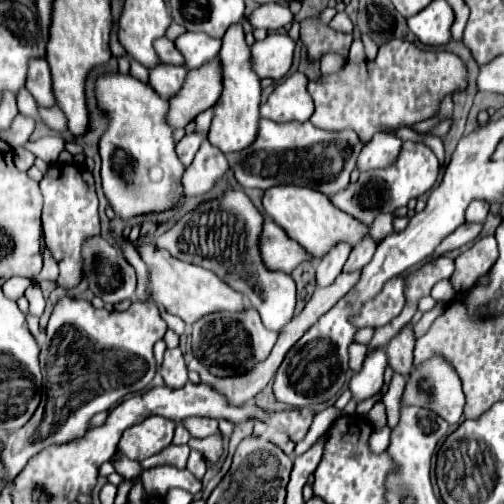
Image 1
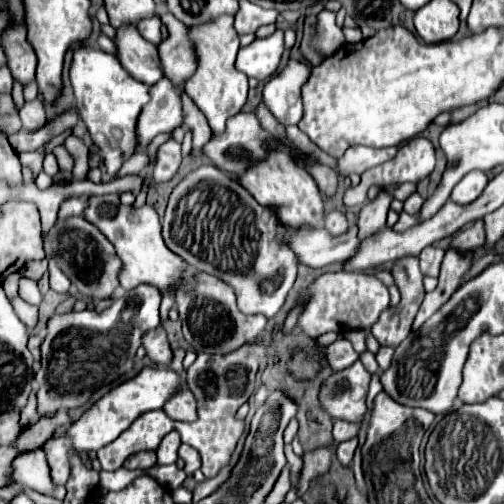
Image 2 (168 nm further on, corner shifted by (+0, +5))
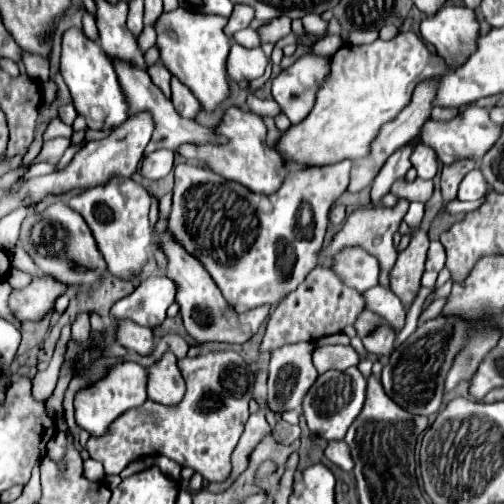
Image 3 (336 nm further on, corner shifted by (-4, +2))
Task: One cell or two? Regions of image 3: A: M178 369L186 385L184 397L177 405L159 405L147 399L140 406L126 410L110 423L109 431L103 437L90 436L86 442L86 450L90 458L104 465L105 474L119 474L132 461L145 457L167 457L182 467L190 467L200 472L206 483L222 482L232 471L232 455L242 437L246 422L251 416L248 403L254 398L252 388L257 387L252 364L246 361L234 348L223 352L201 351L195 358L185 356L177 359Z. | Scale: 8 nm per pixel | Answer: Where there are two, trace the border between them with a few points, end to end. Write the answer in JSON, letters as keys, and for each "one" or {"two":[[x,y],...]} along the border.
{"A":"one"}

